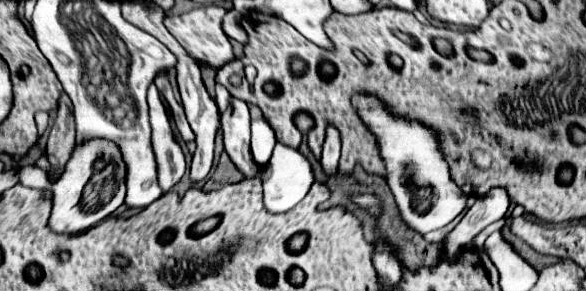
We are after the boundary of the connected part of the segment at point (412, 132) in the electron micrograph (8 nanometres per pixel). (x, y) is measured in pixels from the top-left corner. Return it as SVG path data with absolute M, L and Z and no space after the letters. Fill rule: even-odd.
M355 95L353 105L357 107L361 119L371 127L373 135L379 137L377 143L389 167L387 183L395 195L401 219L421 235L445 227L449 221L453 221L465 209L467 195L449 177L449 167L439 153L435 131L423 127L417 121L407 121L391 115L385 105L371 95ZM417 189L429 189L431 195L417 193Z

